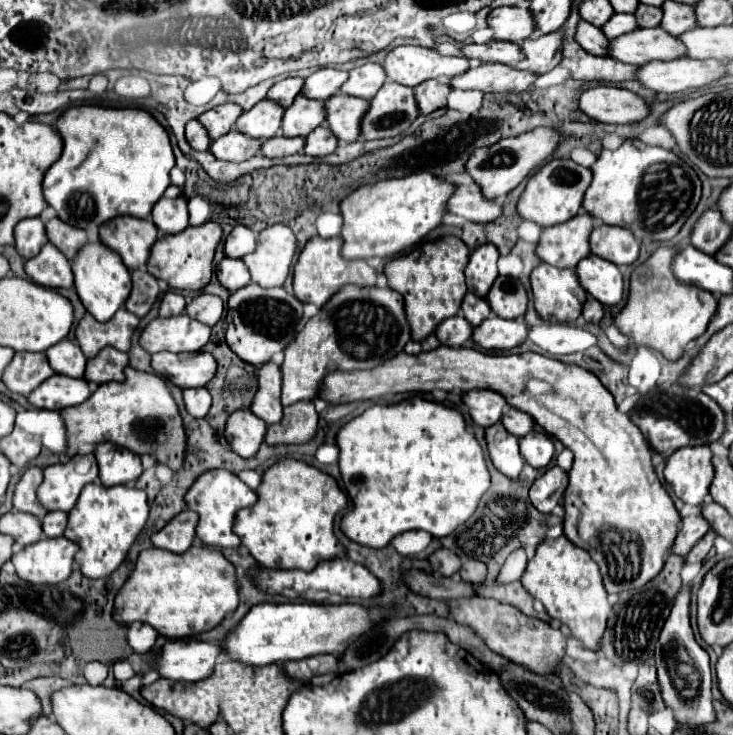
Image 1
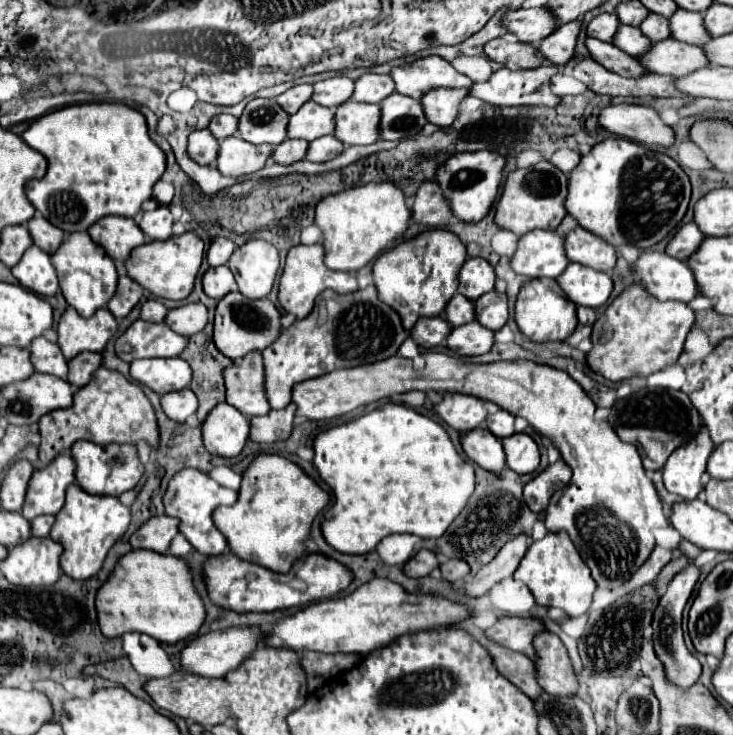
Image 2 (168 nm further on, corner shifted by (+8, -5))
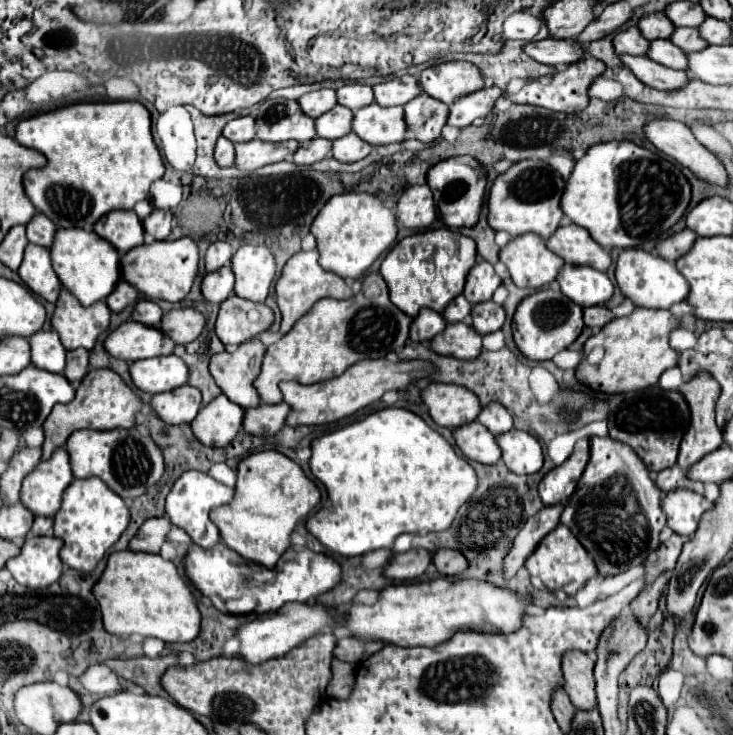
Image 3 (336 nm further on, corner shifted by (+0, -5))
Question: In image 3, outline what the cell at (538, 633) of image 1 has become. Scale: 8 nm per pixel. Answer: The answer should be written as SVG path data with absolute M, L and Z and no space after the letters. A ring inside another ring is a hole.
M570 650L562 658L562 672L566 678L564 690L568 692L572 704L578 710L594 710L596 708L596 692L594 692L594 662L588 654Z

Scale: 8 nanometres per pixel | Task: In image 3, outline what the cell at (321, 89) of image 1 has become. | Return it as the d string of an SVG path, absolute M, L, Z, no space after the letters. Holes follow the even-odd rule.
M348 82L340 90L336 90L336 94L338 94L338 104L342 104L350 110L360 110L362 106L368 106L374 102L372 88L366 84L360 84L360 82Z

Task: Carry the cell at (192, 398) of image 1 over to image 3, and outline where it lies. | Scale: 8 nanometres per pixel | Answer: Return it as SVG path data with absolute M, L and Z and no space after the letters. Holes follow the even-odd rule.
M180 386L178 390L170 390L166 394L152 396L150 402L156 416L166 424L186 424L192 422L202 408L200 390L192 386Z

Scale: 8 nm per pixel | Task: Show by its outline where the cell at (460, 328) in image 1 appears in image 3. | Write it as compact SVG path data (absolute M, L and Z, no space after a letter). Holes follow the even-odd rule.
M420 310L410 326L410 340L428 342L446 328L446 322L436 310Z

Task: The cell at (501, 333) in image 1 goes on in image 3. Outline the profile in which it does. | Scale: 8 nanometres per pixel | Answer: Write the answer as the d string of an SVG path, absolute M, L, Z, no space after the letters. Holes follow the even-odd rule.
M456 322L448 324L446 330L438 334L438 338L432 338L430 348L436 354L454 356L458 360L470 360L482 352L482 336L474 334L474 330L468 324Z

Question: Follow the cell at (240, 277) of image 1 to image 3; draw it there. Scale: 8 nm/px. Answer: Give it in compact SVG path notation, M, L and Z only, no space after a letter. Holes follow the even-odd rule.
M228 266L220 268L218 272L208 272L202 280L202 296L208 300L208 302L224 302L232 290L234 290L234 274Z

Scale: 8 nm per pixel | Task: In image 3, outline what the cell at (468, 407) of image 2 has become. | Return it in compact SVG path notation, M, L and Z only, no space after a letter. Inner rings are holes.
M432 382L420 392L420 396L428 408L430 418L438 426L446 428L458 428L462 424L468 424L476 420L482 410L478 398L464 386Z

